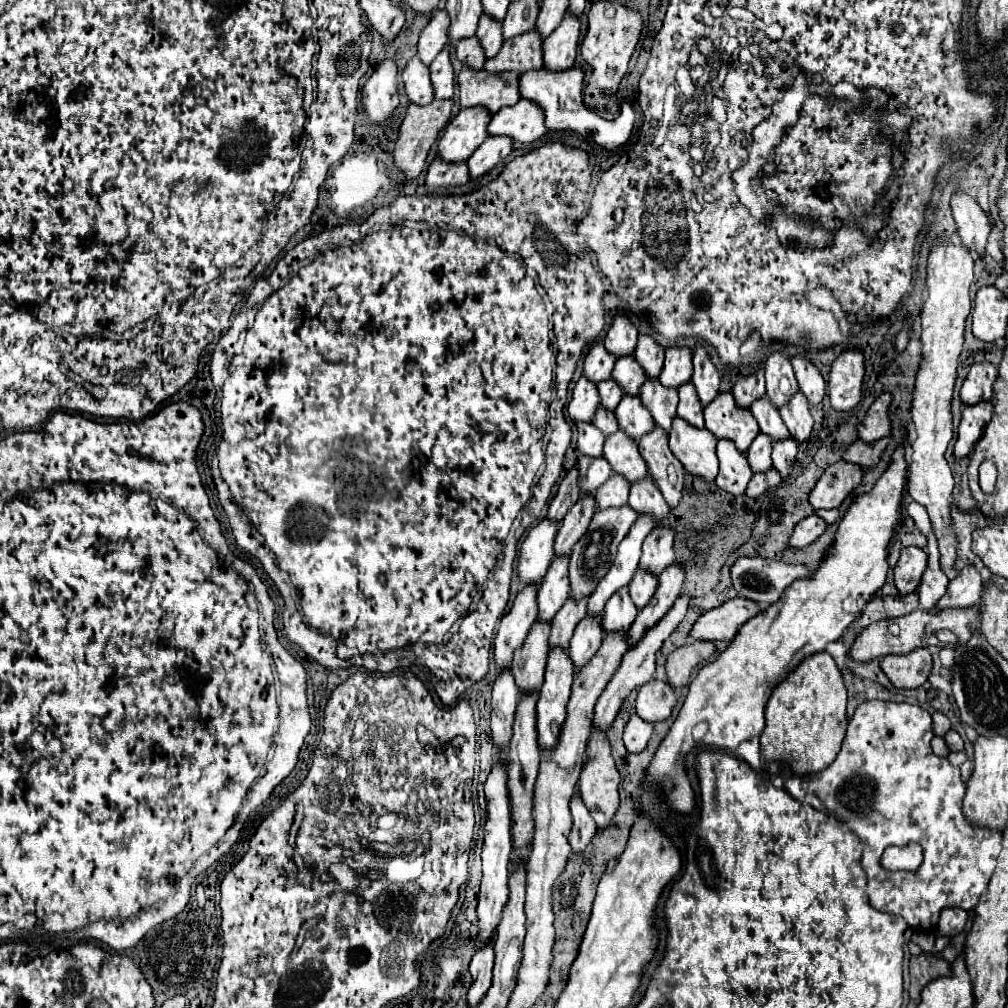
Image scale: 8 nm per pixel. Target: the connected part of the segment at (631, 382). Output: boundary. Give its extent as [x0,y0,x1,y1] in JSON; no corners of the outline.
[613,354,645,394]

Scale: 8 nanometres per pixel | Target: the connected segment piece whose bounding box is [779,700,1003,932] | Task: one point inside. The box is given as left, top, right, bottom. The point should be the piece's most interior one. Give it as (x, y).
(885, 784)

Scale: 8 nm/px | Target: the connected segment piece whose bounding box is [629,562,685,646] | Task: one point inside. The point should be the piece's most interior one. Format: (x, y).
(672, 578)

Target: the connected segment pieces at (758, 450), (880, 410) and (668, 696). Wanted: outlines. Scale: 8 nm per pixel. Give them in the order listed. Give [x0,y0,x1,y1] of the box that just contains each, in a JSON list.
[[747,432,773,472],[857,394,891,442],[635,680,677,722]]

